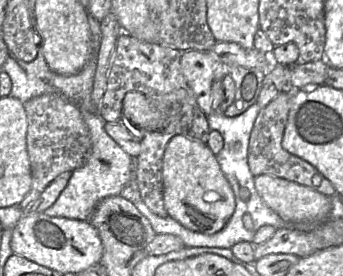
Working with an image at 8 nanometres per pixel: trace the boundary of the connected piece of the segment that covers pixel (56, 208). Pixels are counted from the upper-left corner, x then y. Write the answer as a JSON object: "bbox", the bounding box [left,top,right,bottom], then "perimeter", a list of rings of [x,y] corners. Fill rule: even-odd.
{"bbox":[44,113,134,221],"perimeter":[[[83,113],[91,137],[91,153],[86,163],[73,170],[66,187],[55,203],[44,211],[48,216],[89,221],[97,205],[105,198],[120,195],[133,178],[134,158],[128,155],[105,131],[98,113]]]}

